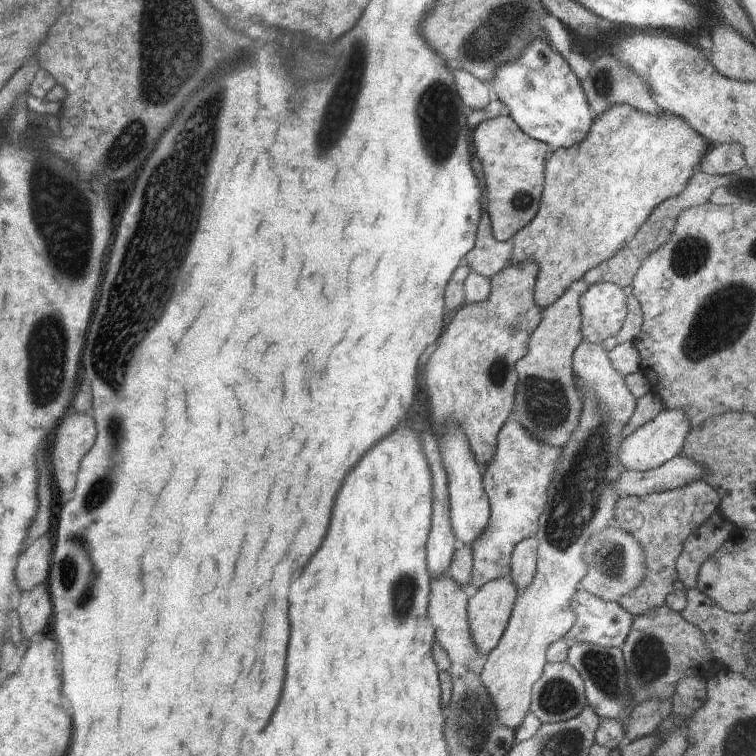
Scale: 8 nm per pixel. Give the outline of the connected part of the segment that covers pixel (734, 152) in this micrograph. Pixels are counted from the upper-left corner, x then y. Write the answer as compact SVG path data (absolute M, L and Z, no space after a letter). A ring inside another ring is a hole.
M742 142L710 145L701 159L699 168L712 176L733 176L746 166L742 150L744 150Z

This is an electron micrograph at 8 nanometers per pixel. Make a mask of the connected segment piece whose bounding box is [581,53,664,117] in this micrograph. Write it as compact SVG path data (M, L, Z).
M606 53L592 62L590 74L581 82L581 88L590 106L590 111L596 117L602 116L606 110L610 110L610 106L616 106L617 104L627 104L636 110L640 110L640 112L664 116L664 110L658 110L660 106L656 106L657 103L650 98L652 96L652 94L648 94L650 86L645 82L645 79L640 78L634 70L622 64L612 54Z

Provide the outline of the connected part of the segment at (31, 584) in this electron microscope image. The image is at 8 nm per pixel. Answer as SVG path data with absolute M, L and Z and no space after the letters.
M44 534L22 552L16 566L16 586L20 591L34 590L49 579L52 549L48 534Z

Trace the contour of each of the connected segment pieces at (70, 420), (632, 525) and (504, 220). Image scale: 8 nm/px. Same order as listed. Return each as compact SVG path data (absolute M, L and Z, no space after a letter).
M72 411L58 428L52 448L55 483L62 492L73 492L77 486L81 461L92 449L96 438L94 419Z
M690 482L673 490L653 493L647 496L626 496L618 500L614 508L614 524L628 532L640 542L646 556L646 578L628 595L618 600L619 606L633 618L640 614L648 614L650 610L665 605L666 598L673 592L674 582L678 579L676 562L680 557L684 542L690 534L698 530L721 504L719 492L708 482Z
M498 116L478 124L474 132L474 148L484 168L485 206L490 214L494 238L510 241L538 213L545 182L545 166L550 150L544 142L527 136L510 116Z

